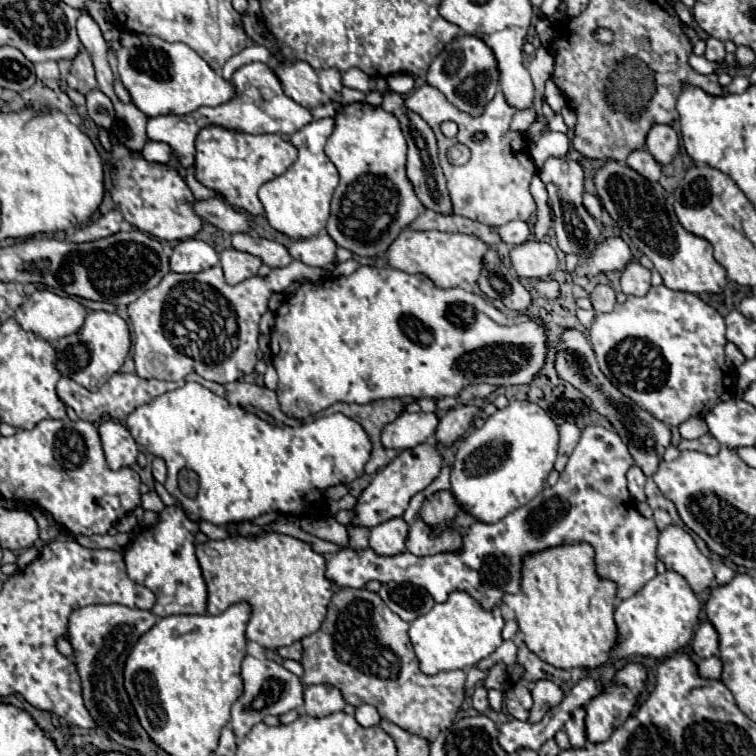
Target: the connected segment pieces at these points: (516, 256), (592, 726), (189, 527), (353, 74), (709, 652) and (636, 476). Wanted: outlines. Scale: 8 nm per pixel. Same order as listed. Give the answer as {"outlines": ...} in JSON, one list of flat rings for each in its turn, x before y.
{"outlines":[[[528,240,510,250,510,264,520,278,548,278,556,272,558,258,550,244]],[[638,662,624,664,616,672,614,680,604,686,604,692,598,694,598,696,594,696,586,704,586,736,588,736,588,740,594,742,594,744,608,740,608,736,620,724,624,724,624,720,630,716,630,712,632,712,632,708,634,708,640,692,644,690,644,686,646,686,646,668,642,664,638,664]],[[168,506,168,508,164,508,164,512,158,514,158,524,145,527,130,542,130,546,122,552,128,578,132,578,134,582,138,582,138,584,142,584,142,586,146,586,148,590,154,592,156,604,152,606,150,612,156,618,164,618,164,616,172,616,172,614,206,614,206,584,202,570,200,570,200,564,194,556,194,536,196,536,196,532,198,532,198,522,190,520,182,508]],[[352,68,352,70,342,74,342,84,346,88,354,88,354,90,360,90,360,92,372,90,372,80,364,72,360,72,356,68]],[[702,622,694,634,692,648,696,656,700,658,710,658,718,656,718,632,710,622]],[[632,466,628,470,628,490,630,490,630,494,632,494,632,498,636,502,644,502,646,500,646,496,644,496,644,484,646,484,644,472,638,466]]]}

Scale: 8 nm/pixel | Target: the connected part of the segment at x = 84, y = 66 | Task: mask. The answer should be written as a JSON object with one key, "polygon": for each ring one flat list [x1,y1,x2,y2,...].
{"polygon":[[82,50,70,68,70,74,66,76,66,82,70,88,78,90,80,94,88,94,90,90,96,88,96,78,94,78,94,66,92,66,92,58,88,56,86,50]]}

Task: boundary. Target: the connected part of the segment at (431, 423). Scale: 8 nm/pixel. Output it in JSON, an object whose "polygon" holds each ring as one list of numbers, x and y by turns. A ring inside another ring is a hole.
{"polygon":[[402,412,392,424,384,428,382,444,386,448,396,448,396,450,414,448,426,442,434,434,436,424,438,424,436,414]]}

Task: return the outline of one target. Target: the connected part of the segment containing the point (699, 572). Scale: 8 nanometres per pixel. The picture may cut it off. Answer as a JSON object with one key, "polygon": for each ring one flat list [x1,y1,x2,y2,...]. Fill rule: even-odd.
{"polygon":[[668,526,660,532,658,558,668,570,682,574,696,594,714,582,710,560,696,548,692,536,680,526]]}

